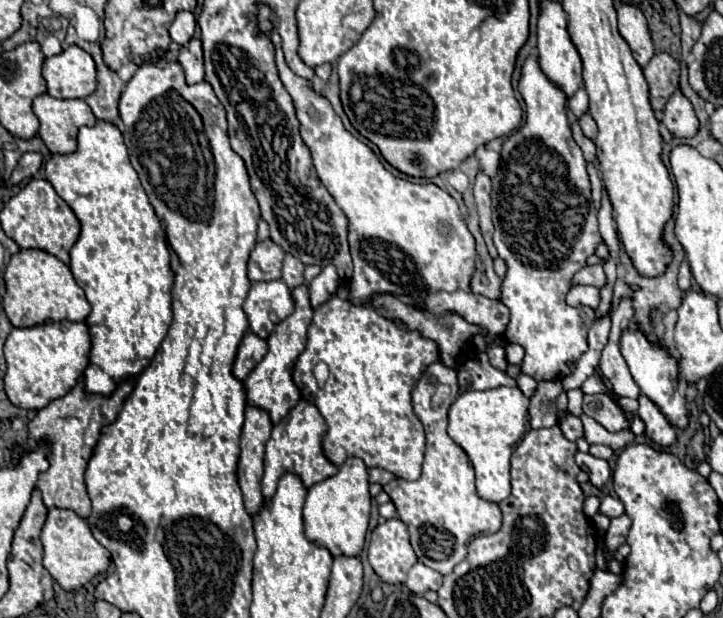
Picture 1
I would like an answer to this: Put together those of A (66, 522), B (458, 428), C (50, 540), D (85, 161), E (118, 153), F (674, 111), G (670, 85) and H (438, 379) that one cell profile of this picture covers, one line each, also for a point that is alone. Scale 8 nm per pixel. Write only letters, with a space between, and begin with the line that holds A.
A C
B
D E
F
G
H

